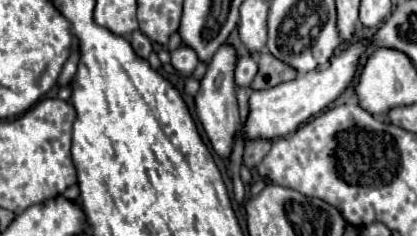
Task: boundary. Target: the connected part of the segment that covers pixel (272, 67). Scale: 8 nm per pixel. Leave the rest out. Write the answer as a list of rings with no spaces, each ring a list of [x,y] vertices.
[[[263,51],[259,55],[257,65],[259,65],[259,71],[251,83],[251,89],[269,89],[269,87],[275,87],[283,81],[291,81],[297,75],[289,65],[275,59],[269,51]]]

